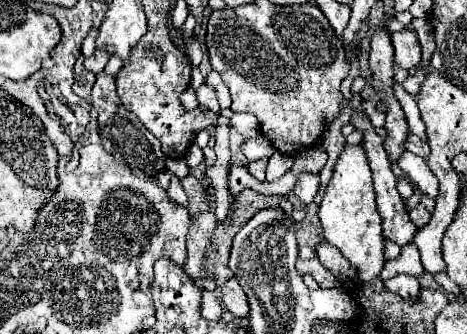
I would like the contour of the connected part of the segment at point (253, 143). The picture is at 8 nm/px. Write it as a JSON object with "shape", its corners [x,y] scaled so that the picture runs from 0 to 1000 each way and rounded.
{"shape":[[[555,401],[550,413],[525,419],[525,425],[516,431],[516,449],[520,449],[520,461],[525,461],[529,479],[576,473],[576,467],[585,467],[585,455],[589,455],[589,443],[580,437],[580,425],[576,425],[563,401]]]}

